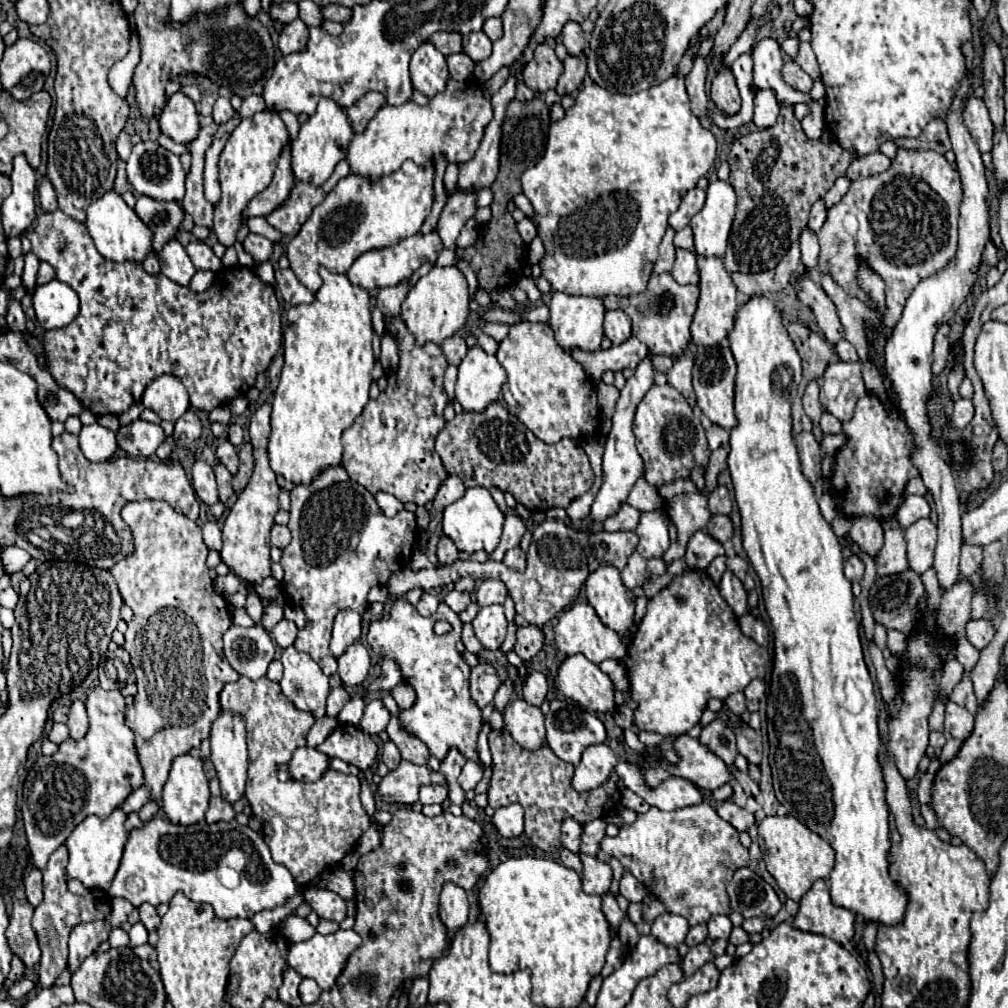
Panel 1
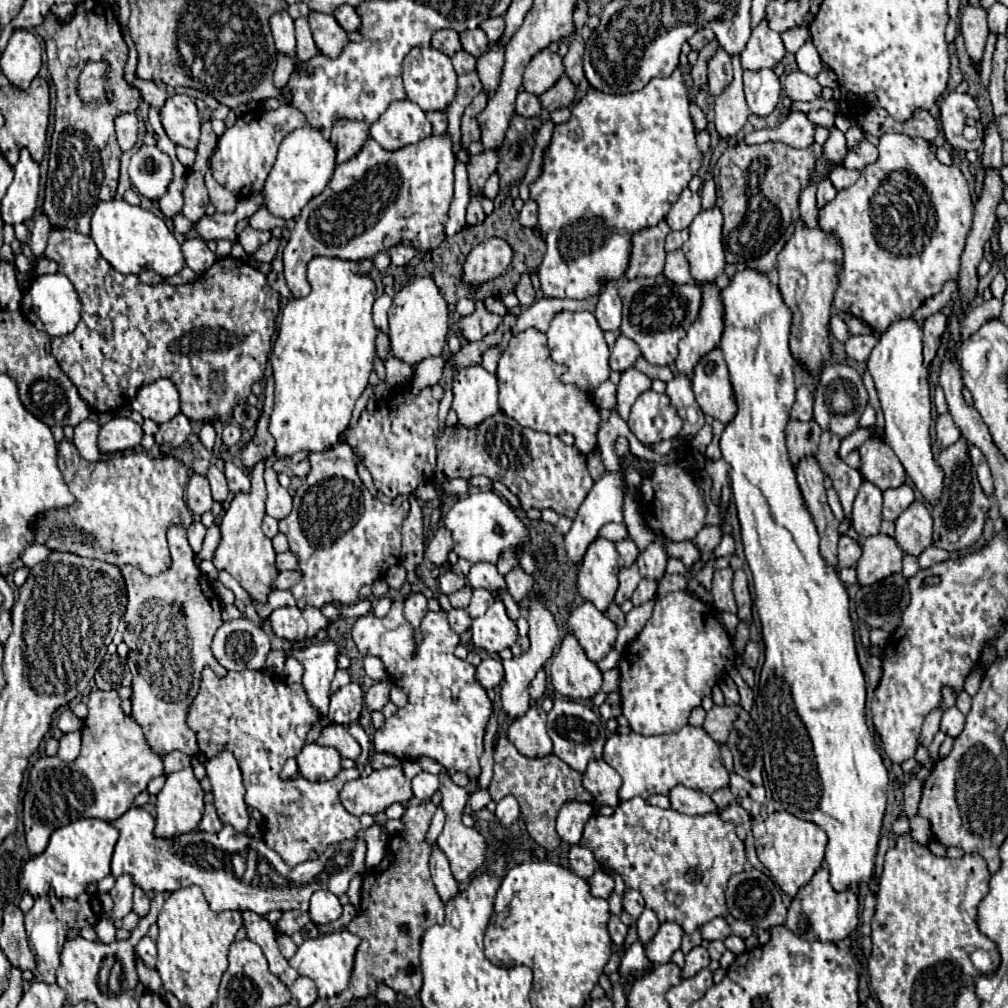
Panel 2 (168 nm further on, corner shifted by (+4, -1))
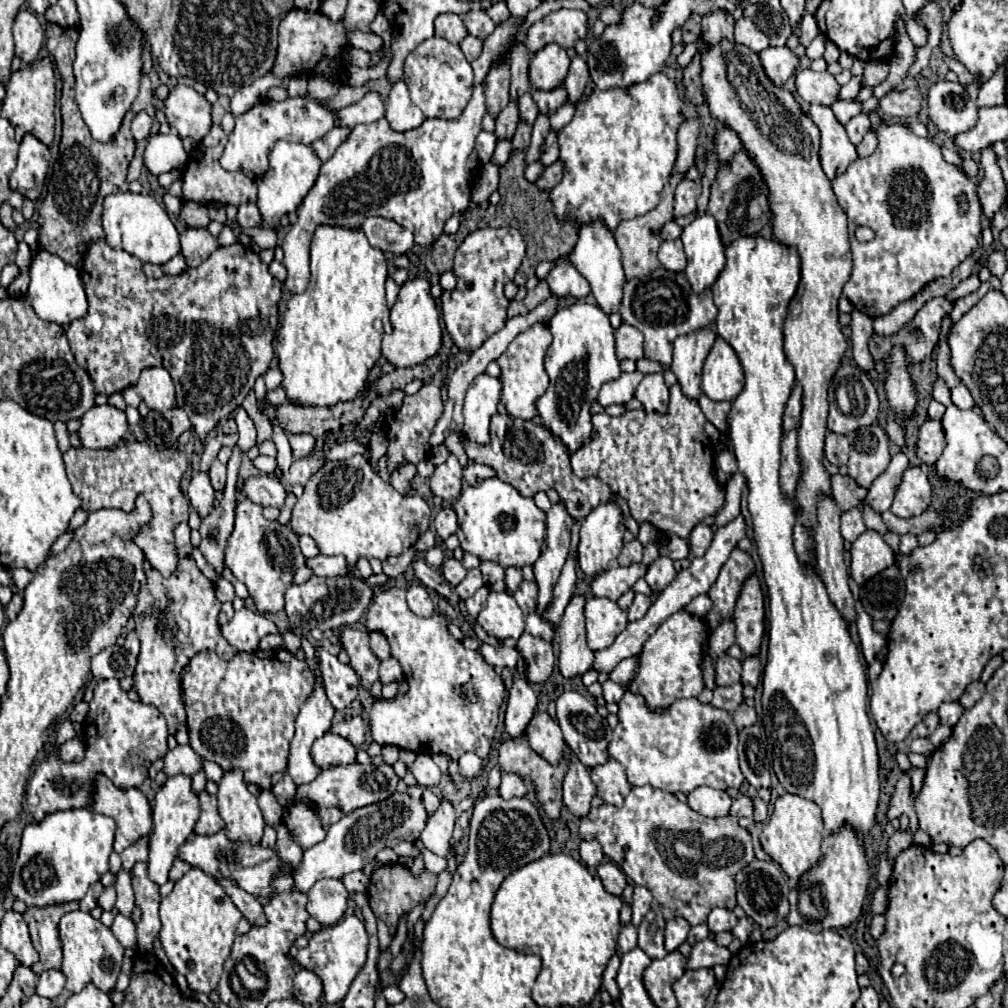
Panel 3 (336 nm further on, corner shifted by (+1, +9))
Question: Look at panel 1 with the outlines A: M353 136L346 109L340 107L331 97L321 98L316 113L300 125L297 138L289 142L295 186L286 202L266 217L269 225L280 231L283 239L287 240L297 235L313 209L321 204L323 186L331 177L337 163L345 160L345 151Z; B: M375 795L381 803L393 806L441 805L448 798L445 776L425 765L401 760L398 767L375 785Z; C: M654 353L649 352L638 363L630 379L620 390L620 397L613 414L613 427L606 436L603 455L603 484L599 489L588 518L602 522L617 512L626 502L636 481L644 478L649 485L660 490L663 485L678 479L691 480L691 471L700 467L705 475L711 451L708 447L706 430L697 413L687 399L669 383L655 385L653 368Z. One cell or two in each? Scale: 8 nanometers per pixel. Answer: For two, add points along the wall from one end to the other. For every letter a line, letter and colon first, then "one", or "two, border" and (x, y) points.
A: two, border (296, 181), (306, 181), (322, 188)
B: two, border (446, 788), (438, 783), (423, 785), (418, 791), (419, 804)
C: two, border (654, 384), (636, 405), (631, 423), (634, 446), (642, 460), (643, 477)

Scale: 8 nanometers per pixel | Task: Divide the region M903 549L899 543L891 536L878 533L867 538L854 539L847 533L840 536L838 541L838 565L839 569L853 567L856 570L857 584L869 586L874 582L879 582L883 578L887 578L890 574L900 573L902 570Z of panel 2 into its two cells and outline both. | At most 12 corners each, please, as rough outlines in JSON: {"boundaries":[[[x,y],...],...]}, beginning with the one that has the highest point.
{"boundaries":[[[847,533],[838,541],[839,569],[855,568],[862,540]],[[878,533],[862,540],[857,584],[902,570],[903,549]]]}

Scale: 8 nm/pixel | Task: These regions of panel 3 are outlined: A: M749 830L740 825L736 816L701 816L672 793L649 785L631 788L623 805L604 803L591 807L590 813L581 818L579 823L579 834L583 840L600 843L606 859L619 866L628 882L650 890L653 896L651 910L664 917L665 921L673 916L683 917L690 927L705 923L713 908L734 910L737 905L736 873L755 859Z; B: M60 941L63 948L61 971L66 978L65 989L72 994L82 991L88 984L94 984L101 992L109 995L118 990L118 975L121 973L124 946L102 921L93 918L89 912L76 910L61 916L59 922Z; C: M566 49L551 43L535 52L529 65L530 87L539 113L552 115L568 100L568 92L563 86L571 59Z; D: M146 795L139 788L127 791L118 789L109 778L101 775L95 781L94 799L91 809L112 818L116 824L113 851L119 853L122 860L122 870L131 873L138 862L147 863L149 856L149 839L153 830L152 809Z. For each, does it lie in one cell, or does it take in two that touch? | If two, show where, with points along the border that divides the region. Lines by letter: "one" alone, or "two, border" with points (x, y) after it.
A: one
B: one
C: two, border (562, 85), (557, 85), (551, 89), (535, 89), (533, 91)
D: two, border (147, 838), (143, 837), (119, 853)

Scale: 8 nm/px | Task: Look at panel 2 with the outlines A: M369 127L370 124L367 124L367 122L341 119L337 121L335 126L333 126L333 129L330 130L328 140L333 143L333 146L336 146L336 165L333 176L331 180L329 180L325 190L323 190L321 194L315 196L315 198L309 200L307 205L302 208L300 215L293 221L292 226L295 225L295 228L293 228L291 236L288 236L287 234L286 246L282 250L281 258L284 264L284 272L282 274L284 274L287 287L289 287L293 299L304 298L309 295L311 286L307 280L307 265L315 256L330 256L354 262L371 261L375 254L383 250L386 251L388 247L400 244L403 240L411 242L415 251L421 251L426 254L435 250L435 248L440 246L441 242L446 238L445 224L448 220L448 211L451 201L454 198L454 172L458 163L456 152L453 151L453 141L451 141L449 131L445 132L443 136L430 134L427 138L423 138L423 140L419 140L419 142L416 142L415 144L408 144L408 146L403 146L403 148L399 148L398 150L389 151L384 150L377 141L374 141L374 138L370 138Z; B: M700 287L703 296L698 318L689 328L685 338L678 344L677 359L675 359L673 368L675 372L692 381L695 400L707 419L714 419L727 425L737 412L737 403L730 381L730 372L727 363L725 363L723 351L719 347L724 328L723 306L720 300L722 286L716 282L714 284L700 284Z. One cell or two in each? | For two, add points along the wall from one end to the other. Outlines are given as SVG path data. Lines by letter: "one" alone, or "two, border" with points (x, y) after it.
A: two, border (369, 137), (347, 161), (336, 164)
B: two, border (718, 347), (716, 346), (711, 349), (698, 360), (693, 368), (692, 380)

